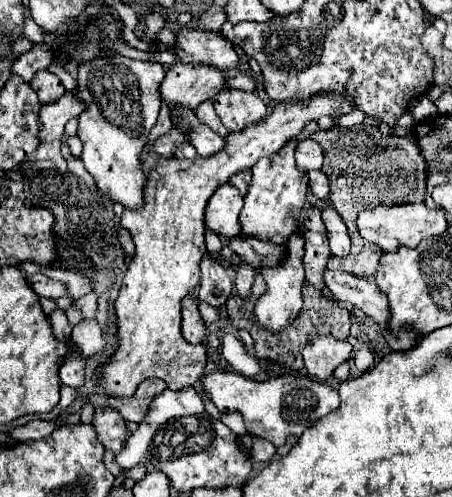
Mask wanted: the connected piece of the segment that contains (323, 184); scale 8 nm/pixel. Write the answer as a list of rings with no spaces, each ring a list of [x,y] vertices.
[[[309,171],[309,189],[317,199],[327,199],[329,197],[329,179],[323,171]]]

